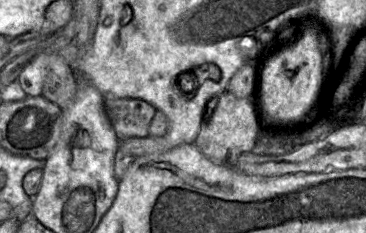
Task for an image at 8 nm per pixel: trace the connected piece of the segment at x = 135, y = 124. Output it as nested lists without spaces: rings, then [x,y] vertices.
[[[104,95],[105,111],[120,141],[149,136],[150,123],[157,109],[141,99]]]

